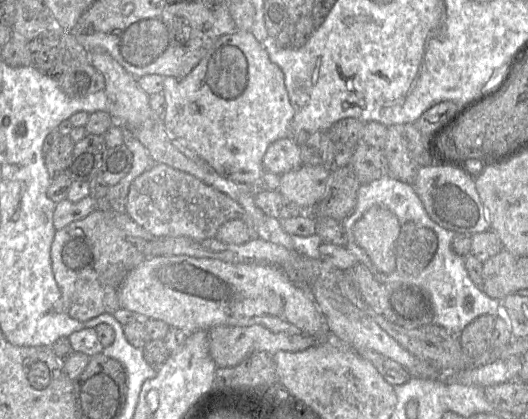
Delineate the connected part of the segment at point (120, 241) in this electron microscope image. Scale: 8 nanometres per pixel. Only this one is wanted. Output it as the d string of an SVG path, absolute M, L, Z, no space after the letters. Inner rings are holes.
M101 206L85 218L56 231L50 250L52 271L61 293L60 300L56 304L56 312L64 312L71 318L84 322L104 313L113 314L121 308L118 293L123 281L127 274L147 257L129 241L129 238L117 226L112 212L115 211Z

